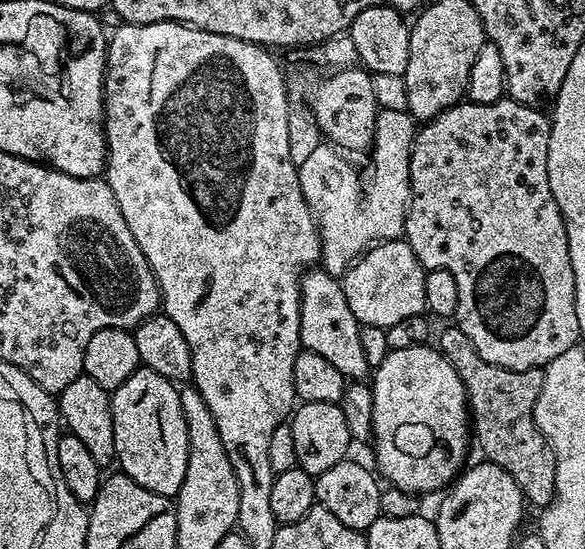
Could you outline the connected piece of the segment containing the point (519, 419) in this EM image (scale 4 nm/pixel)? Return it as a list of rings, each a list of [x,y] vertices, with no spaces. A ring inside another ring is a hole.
[[[446,324],[438,334],[436,348],[446,359],[452,368],[460,376],[460,380],[466,389],[466,400],[470,417],[472,419],[472,434],[476,439],[476,446],[482,449],[481,457],[487,462],[496,464],[516,480],[523,499],[537,508],[545,508],[550,505],[556,492],[556,456],[550,447],[550,439],[545,438],[534,419],[536,400],[540,396],[540,388],[544,388],[544,373],[537,370],[509,370],[500,368],[496,364],[488,364],[476,352],[476,348],[464,336],[464,332],[457,324]]]

